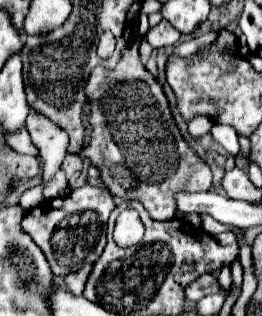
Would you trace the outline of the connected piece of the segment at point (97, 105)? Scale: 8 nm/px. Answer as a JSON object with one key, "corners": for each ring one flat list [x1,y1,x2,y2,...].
{"corners":[[131,42,123,50,123,58,117,68,95,68,87,80,85,92,91,104,91,124,93,136,89,146,85,148,85,156,101,170,101,180,105,188,119,198,139,200,153,220,169,220,175,218,175,198,173,194,179,188,189,192,205,192,211,188,211,170,197,156,197,152,185,142,181,130,171,114,169,100,161,88,161,84,151,76,139,60,139,42]]}

